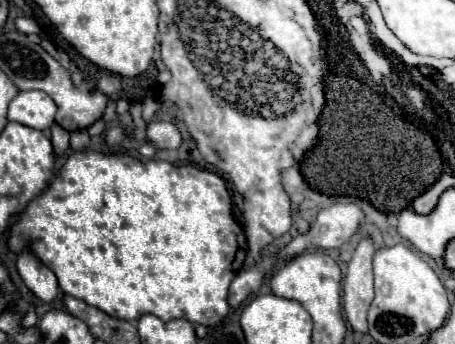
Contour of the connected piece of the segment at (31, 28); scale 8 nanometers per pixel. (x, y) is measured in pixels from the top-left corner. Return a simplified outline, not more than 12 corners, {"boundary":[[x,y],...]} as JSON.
{"boundary":[[18,18],[16,28],[24,34],[38,34],[40,26],[32,18]]}

